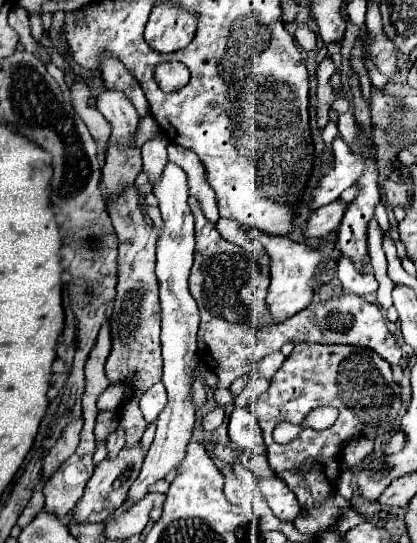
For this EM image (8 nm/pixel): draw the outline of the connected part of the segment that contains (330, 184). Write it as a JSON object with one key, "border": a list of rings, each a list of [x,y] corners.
{"border":[[[341,135],[333,141],[335,151],[335,169],[323,177],[323,181],[315,187],[315,197],[311,201],[311,209],[317,209],[321,205],[327,205],[329,201],[335,201],[347,187],[351,187],[361,173],[365,171],[363,157],[355,155],[349,147],[341,141]]]}

